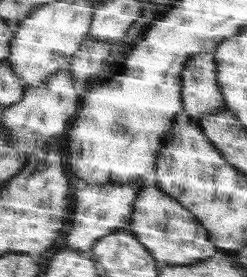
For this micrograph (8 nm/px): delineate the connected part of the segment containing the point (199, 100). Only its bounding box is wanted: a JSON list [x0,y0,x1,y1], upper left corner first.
[183,54,230,119]

